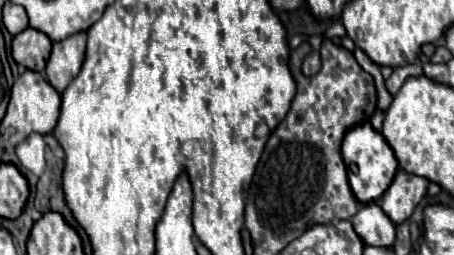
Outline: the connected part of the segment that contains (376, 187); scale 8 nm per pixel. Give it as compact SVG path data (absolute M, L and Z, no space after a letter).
M371 122L357 124L345 134L343 160L347 166L347 176L349 176L349 184L353 188L353 194L363 204L377 202L383 196L385 188L389 188L389 184L393 182L393 176L395 176L397 166L399 166L393 148L387 144L383 134L371 126Z

